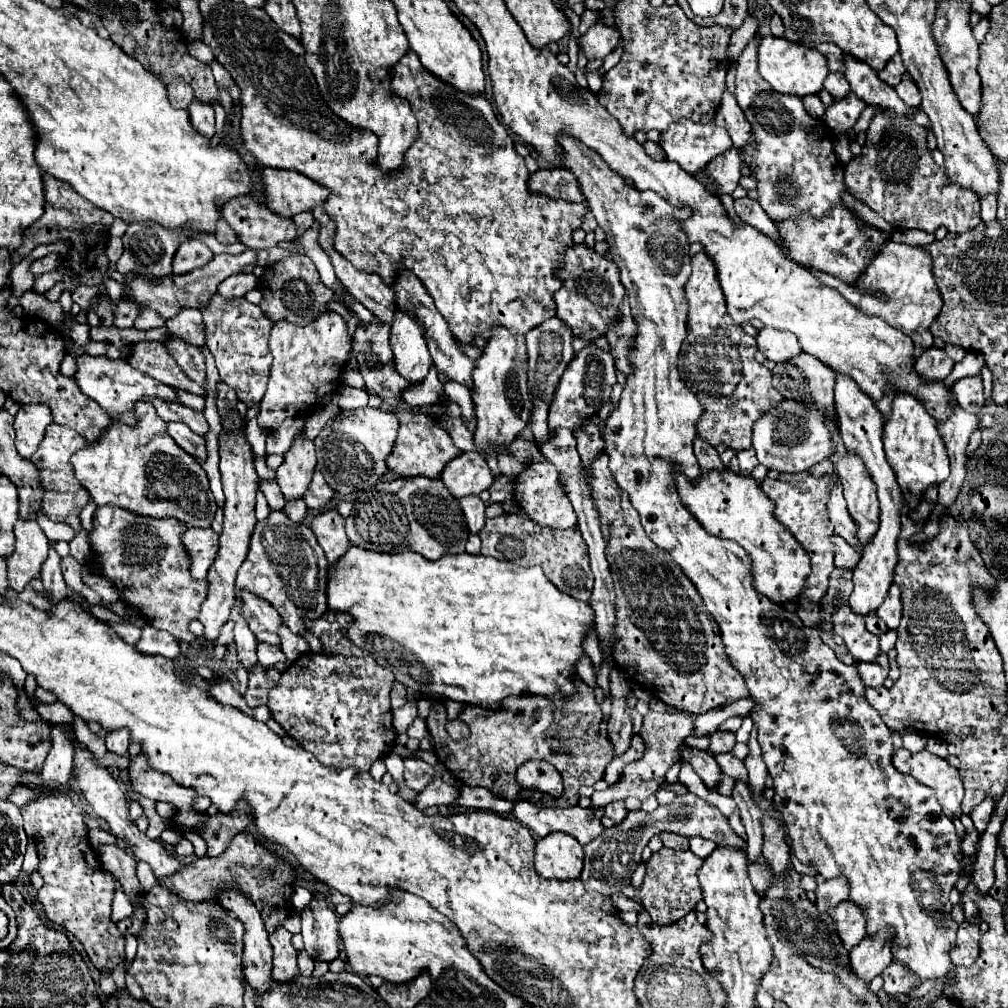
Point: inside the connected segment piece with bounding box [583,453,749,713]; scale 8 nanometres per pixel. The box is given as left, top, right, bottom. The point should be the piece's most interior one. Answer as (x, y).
(668, 644)

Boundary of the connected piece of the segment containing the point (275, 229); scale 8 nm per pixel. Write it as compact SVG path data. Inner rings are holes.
M235 197L223 209L221 217L237 231L239 241L249 249L271 249L281 241L295 241L297 229L293 219L273 213L265 203Z

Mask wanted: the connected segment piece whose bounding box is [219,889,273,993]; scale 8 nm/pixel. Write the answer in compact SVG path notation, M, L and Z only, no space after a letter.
M237 889L225 891L219 901L225 909L233 911L239 921L243 921L245 925L245 937L243 937L245 941L245 957L243 957L245 979L249 985L253 985L253 989L257 989L257 993L265 993L265 989L273 985L273 977L271 977L273 963L271 963L269 935L263 927L261 915L247 897L237 893Z

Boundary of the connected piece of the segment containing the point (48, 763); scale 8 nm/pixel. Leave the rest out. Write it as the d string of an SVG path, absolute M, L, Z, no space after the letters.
M53 725L51 735L53 735L53 747L43 763L41 787L51 791L61 791L61 787L65 787L65 783L71 777L75 747L63 725Z

